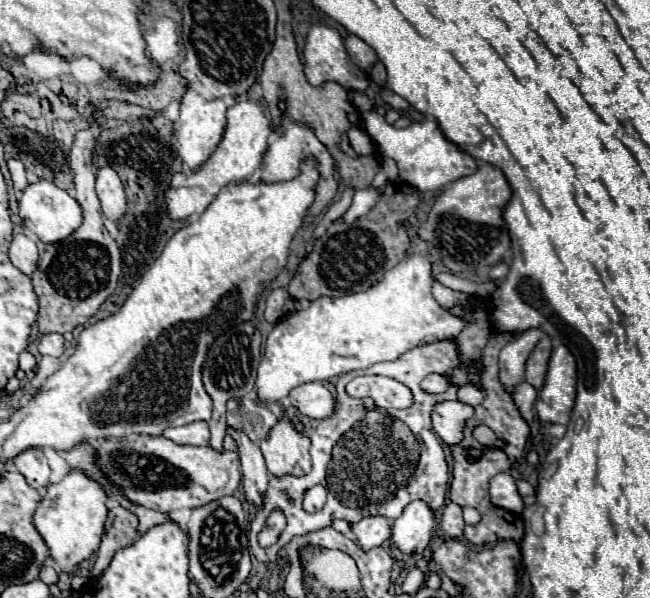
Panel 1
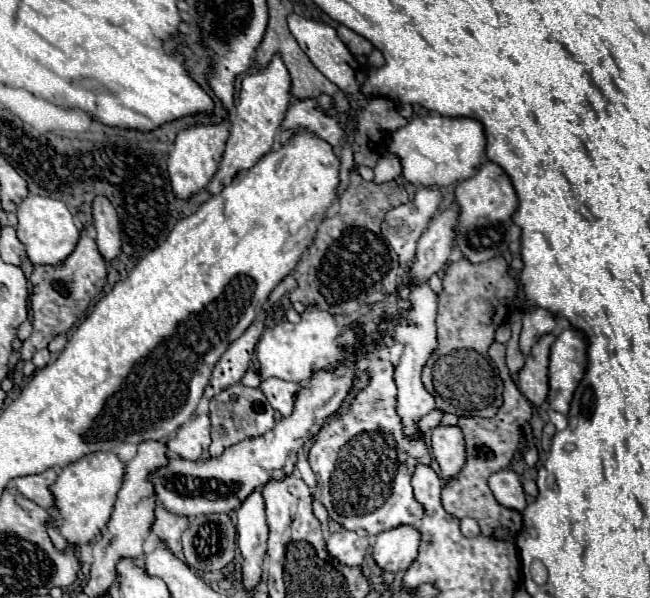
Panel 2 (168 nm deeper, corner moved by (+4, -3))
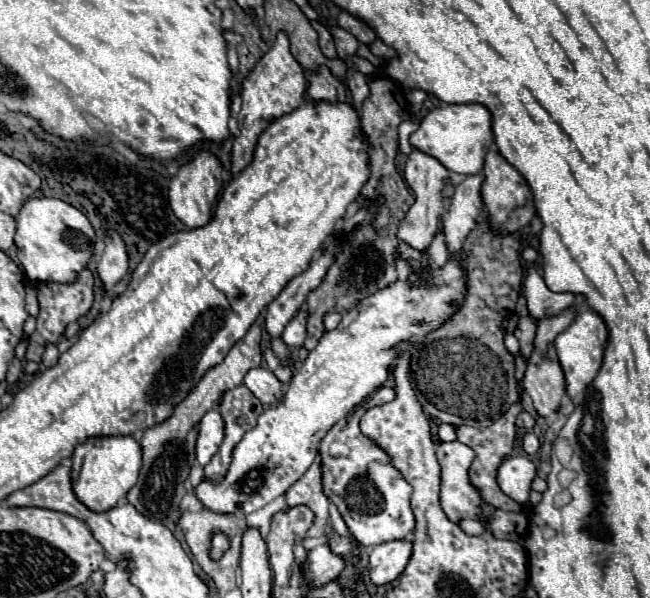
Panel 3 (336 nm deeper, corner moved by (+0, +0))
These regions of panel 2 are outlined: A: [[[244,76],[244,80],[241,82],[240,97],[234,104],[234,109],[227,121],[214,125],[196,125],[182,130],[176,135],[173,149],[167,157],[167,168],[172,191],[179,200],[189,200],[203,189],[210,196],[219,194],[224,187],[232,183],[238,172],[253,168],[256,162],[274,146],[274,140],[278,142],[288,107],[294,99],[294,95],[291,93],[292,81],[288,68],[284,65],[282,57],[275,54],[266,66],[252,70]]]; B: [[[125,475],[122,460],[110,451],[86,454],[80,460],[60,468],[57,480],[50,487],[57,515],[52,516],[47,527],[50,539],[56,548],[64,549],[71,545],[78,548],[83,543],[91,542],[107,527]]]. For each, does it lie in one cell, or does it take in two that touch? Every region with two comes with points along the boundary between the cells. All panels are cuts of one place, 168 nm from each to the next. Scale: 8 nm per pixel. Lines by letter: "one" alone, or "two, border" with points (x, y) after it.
A: two, border (228, 120), (228, 136), (224, 144), (220, 163), (206, 189)
B: one

